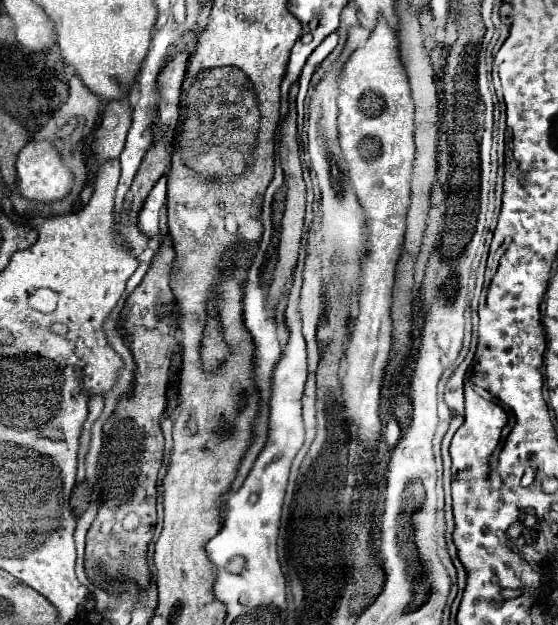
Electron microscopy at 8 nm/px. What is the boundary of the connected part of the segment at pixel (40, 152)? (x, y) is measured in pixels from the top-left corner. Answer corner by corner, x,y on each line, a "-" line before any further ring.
42,140
42,142
28,142
24,150
20,152
20,158
16,160
16,170
18,170
18,184
16,184
16,193
20,196
26,196
30,200
40,200
40,202
52,202
64,198
74,182
72,172
64,166
60,154
56,148

